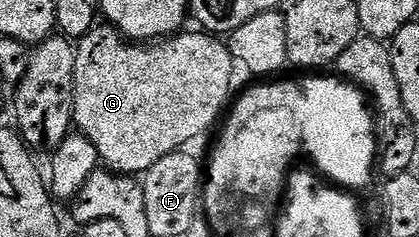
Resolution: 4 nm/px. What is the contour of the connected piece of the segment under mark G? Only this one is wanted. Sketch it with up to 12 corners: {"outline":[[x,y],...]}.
{"outline":[[207,32],[74,60],[75,129],[120,176],[191,147],[233,97]]}

